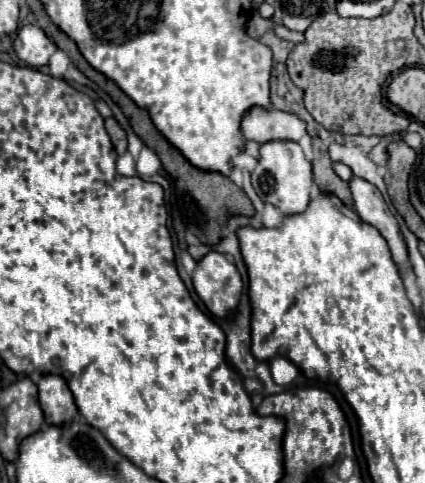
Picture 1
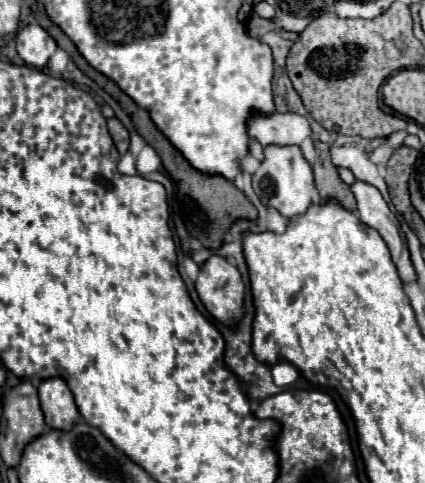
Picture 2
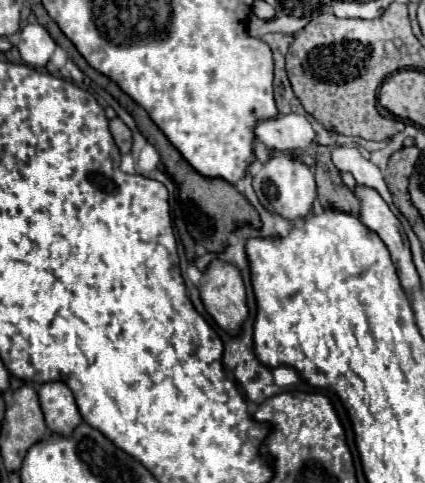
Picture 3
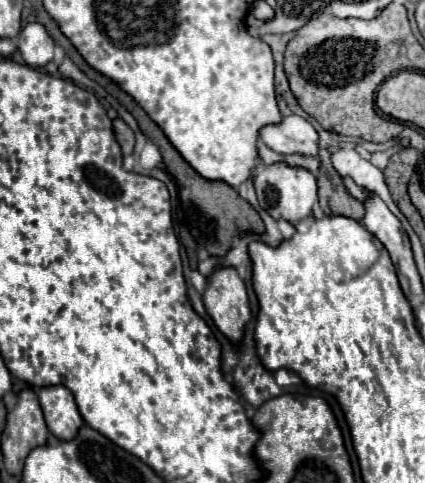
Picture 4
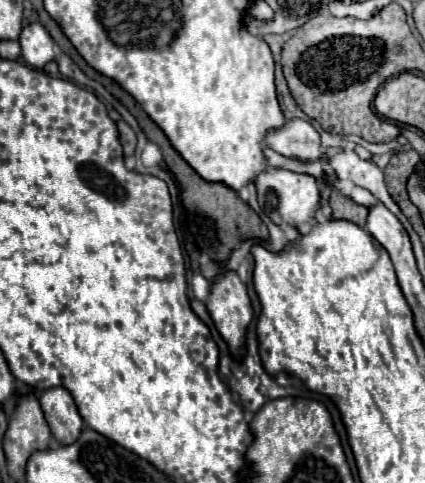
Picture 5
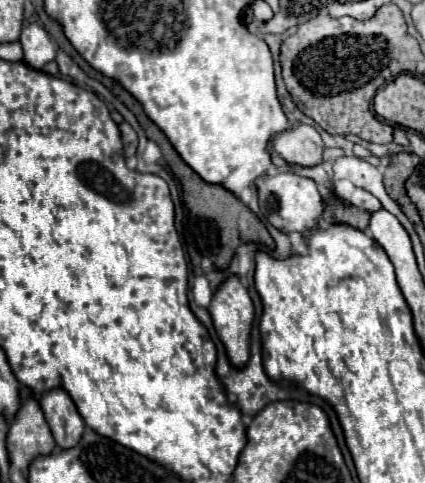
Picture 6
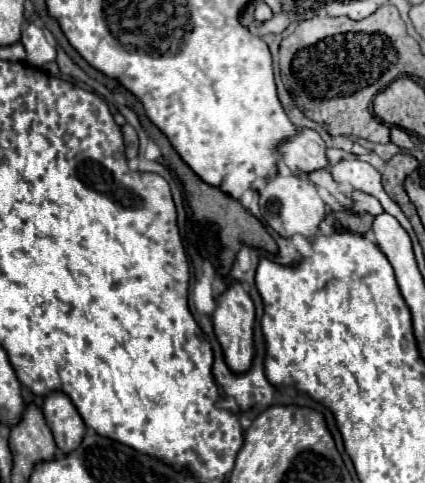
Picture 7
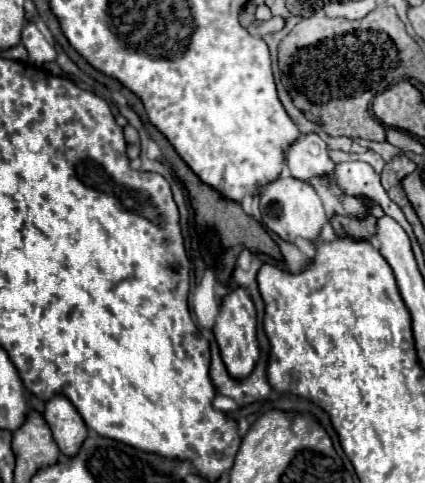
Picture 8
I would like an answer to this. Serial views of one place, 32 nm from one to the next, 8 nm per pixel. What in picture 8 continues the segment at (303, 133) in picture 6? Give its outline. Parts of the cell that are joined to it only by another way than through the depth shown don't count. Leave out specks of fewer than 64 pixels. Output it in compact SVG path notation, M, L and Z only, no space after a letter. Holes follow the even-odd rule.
M306 134L302 136L290 150L286 158L286 166L290 170L290 176L304 180L304 182L316 182L316 178L334 178L336 164L332 162L326 142L318 134Z

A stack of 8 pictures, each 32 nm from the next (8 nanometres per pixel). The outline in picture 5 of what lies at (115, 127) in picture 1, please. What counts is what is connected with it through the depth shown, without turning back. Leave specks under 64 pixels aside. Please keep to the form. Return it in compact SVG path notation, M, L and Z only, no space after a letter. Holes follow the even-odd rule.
M120 120L116 126L118 126L118 132L120 132L120 142L124 146L124 156L132 156L134 148L136 148L136 134L134 134L134 130L124 120Z

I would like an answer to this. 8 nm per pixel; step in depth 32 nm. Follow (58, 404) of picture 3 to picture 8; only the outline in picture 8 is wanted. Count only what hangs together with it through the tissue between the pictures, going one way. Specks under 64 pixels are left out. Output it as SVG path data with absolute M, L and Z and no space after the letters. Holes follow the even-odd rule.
M62 394L50 398L46 402L44 420L48 422L62 456L76 456L80 444L84 444L84 440L88 438L88 428L72 402Z

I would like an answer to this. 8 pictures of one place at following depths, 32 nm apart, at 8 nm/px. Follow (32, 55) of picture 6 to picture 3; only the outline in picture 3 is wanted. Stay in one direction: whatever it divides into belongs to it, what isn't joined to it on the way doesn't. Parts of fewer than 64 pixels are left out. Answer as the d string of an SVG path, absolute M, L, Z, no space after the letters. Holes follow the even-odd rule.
M28 24L20 30L18 52L22 60L32 68L44 68L52 58L56 42L50 38L42 24Z

